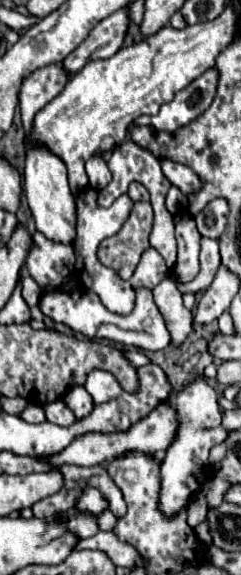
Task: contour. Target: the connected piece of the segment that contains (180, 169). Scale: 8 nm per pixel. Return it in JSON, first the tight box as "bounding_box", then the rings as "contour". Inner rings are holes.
{"bounding_box":[162,159,202,195],"contour":[[[164,159],[162,161],[162,173],[184,195],[190,195],[190,193],[202,189],[202,179],[198,179],[198,175],[194,175],[194,171],[190,167],[186,167],[186,165],[180,165],[180,163]]]}

